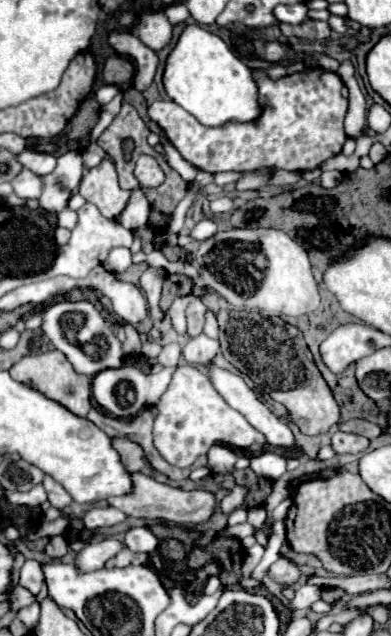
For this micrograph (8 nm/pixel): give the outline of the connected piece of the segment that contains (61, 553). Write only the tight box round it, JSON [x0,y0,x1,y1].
[45,537,67,559]

